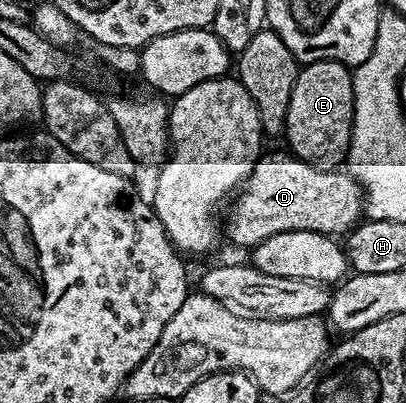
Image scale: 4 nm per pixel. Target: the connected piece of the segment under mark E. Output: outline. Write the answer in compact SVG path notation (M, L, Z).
M309 62L299 67L283 132L283 137L288 138L287 149L295 157L321 168L332 168L345 161L352 144L352 75L353 71L340 62Z

